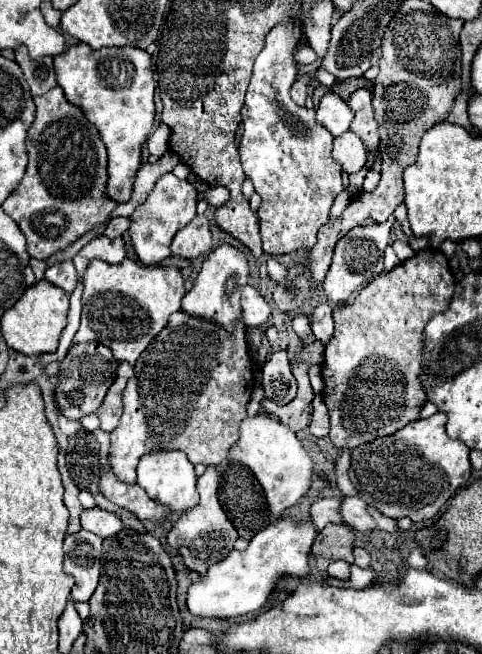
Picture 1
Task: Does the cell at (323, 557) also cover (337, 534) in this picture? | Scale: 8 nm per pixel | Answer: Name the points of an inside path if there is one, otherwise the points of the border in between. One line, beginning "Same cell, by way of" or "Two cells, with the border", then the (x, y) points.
Same cell, by way of (325, 546)

